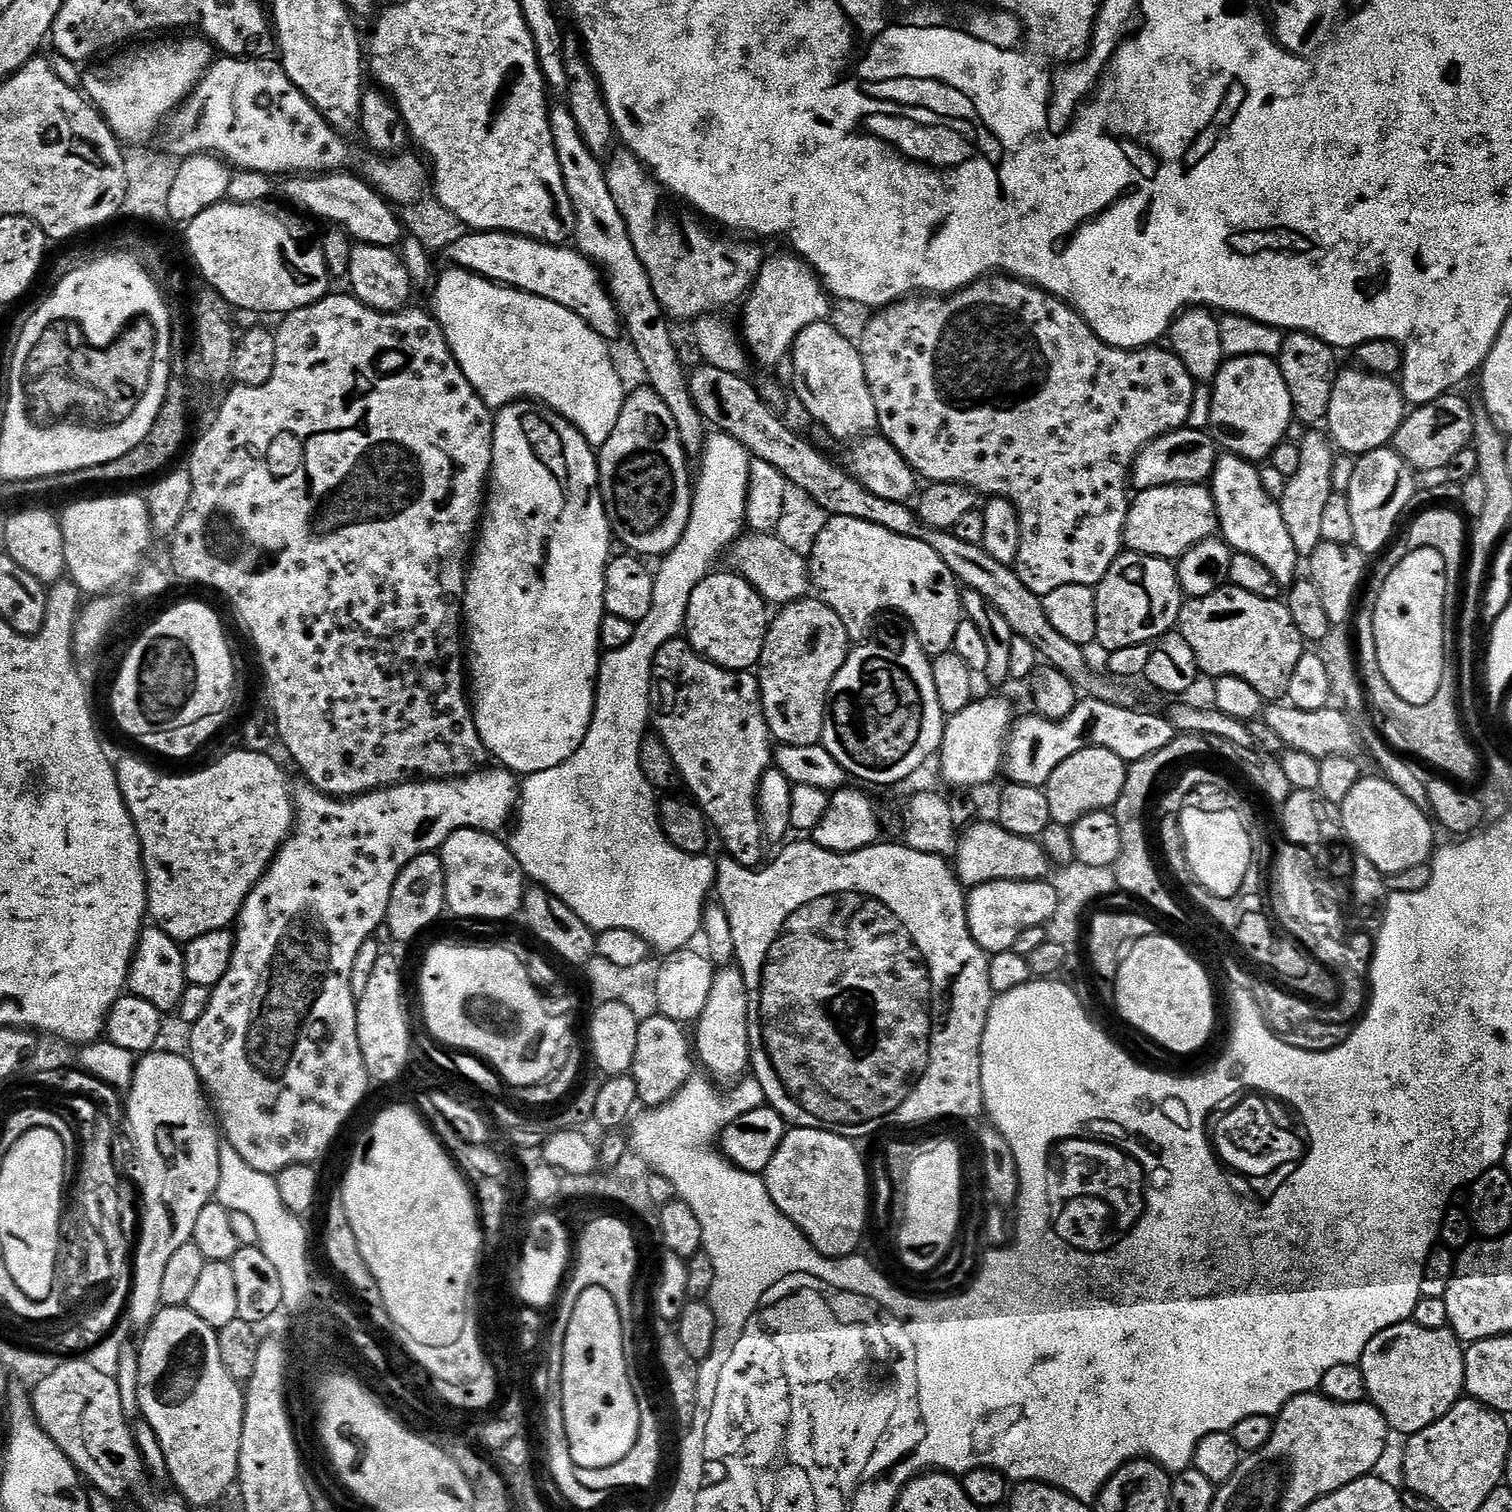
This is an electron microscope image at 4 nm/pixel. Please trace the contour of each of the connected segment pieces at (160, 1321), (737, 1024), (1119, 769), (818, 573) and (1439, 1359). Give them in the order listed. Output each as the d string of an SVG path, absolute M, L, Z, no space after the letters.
M161 1307L150 1328L148 1341L139 1345L141 1373L138 1374L140 1415L152 1429L155 1442L160 1443L168 1476L176 1483L175 1491L189 1505L208 1508L216 1504L228 1491L233 1491L240 1474L240 1451L244 1429L245 1389L230 1378L230 1370L222 1366L218 1351L217 1329L211 1328L191 1308Z
M724 966L712 977L710 998L706 1000L706 1010L695 1021L694 1052L704 1063L709 1077L717 1085L735 1085L745 1079L752 1063L750 1054L750 1030L748 1029L748 991L739 967Z
M1087 748L1070 754L1054 774L1050 774L1044 785L1046 802L1050 806L1053 824L1077 824L1095 812L1115 809L1118 798L1122 798L1122 786L1126 786L1128 764L1118 754L1105 748Z
M834 516L814 542L810 571L811 583L816 592L820 591L817 592L819 599L832 607L838 618L842 618L849 641L867 641L868 627L879 612L901 612L912 623L911 631L929 658L952 651L954 634L962 619L962 588L950 566L946 566L946 562L942 562L942 558L938 558L922 538L906 538L902 534L890 534L890 530L882 530L870 522L858 522L858 518Z
M1405 1322L1382 1330L1360 1355L1358 1367L1366 1378L1368 1400L1386 1418L1393 1433L1401 1432L1404 1438L1418 1434L1448 1413L1465 1395L1464 1354L1466 1348L1451 1327L1426 1330L1422 1326Z

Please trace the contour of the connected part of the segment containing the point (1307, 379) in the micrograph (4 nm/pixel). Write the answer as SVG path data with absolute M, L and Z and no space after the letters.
M1293 332L1284 336L1284 344L1280 348L1278 363L1280 373L1290 390L1292 414L1304 426L1320 426L1327 421L1330 410L1330 394L1336 385L1338 367L1336 368L1337 353L1327 344L1307 336L1304 332Z

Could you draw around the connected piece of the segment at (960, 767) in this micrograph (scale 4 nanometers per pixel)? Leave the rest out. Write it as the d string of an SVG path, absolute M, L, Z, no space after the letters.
M988 696L985 700L973 699L962 714L947 717L944 737L940 743L939 775L952 790L970 790L988 784L996 775L1001 775L1006 755L1008 733L1014 725L1012 708L1000 696Z

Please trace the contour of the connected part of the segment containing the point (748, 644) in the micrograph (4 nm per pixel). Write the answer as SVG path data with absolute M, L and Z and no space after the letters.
M732 570L727 571L717 571L708 576L694 590L694 594L690 594L690 606L686 614L684 632L693 650L711 664L717 664L719 668L728 668L731 672L747 672L755 669L760 663L764 639L768 637L770 608L762 597L745 582L743 576Z

